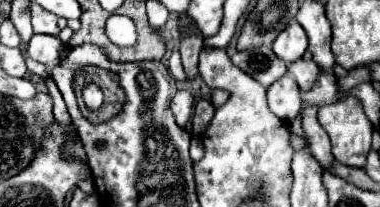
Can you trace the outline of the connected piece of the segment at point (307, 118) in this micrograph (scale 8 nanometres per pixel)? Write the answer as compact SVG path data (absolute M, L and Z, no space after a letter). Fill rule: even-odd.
M315 105L303 109L303 113L301 113L301 125L303 125L305 135L309 137L309 147L311 147L313 157L321 165L329 165L333 161L331 143L329 143L329 137L325 133L325 129L317 121L317 107Z

